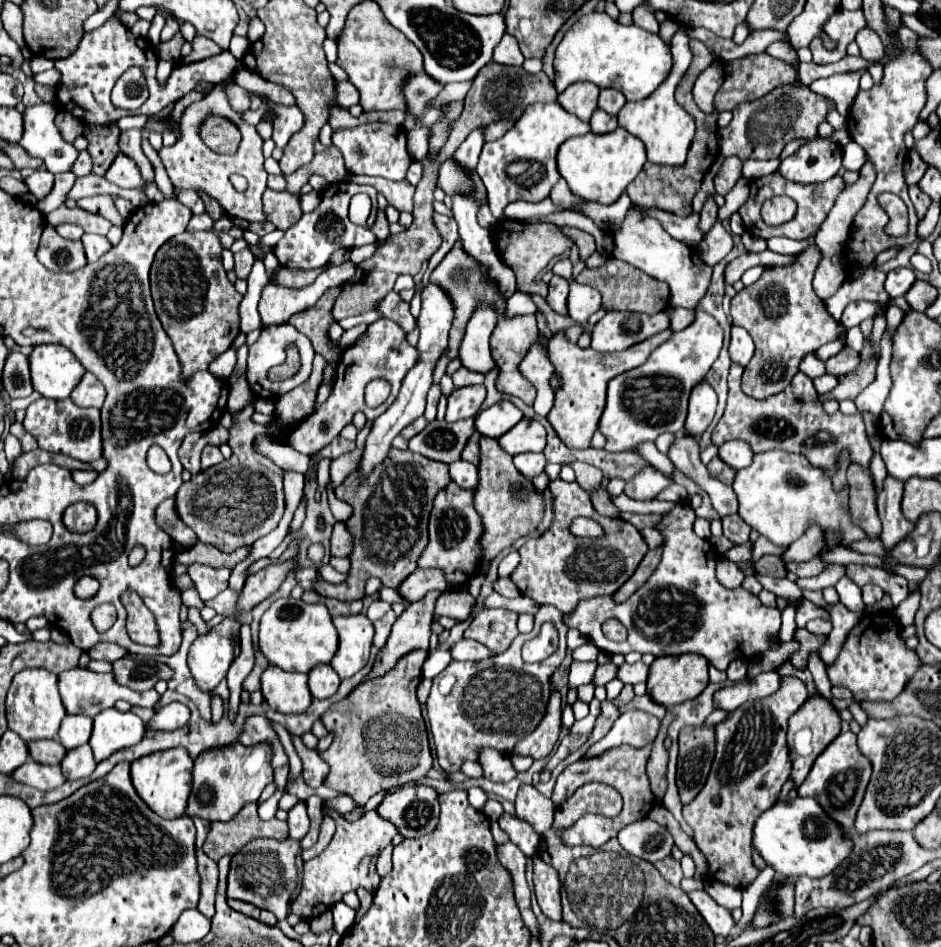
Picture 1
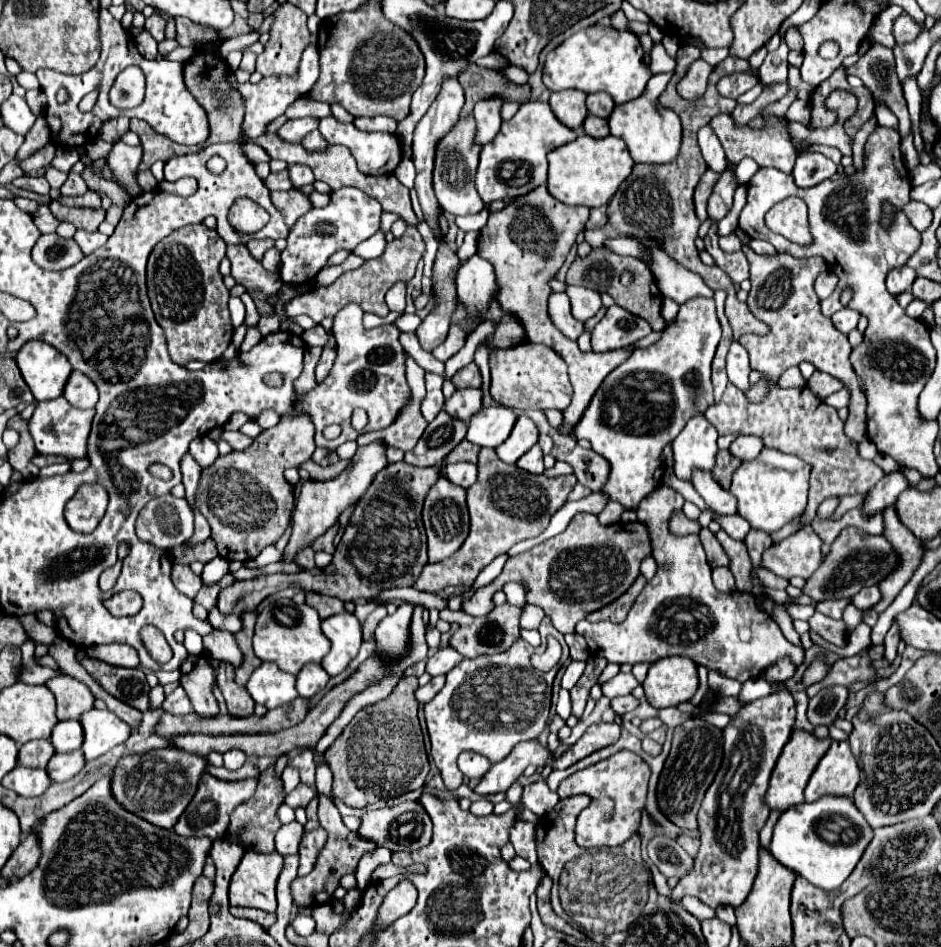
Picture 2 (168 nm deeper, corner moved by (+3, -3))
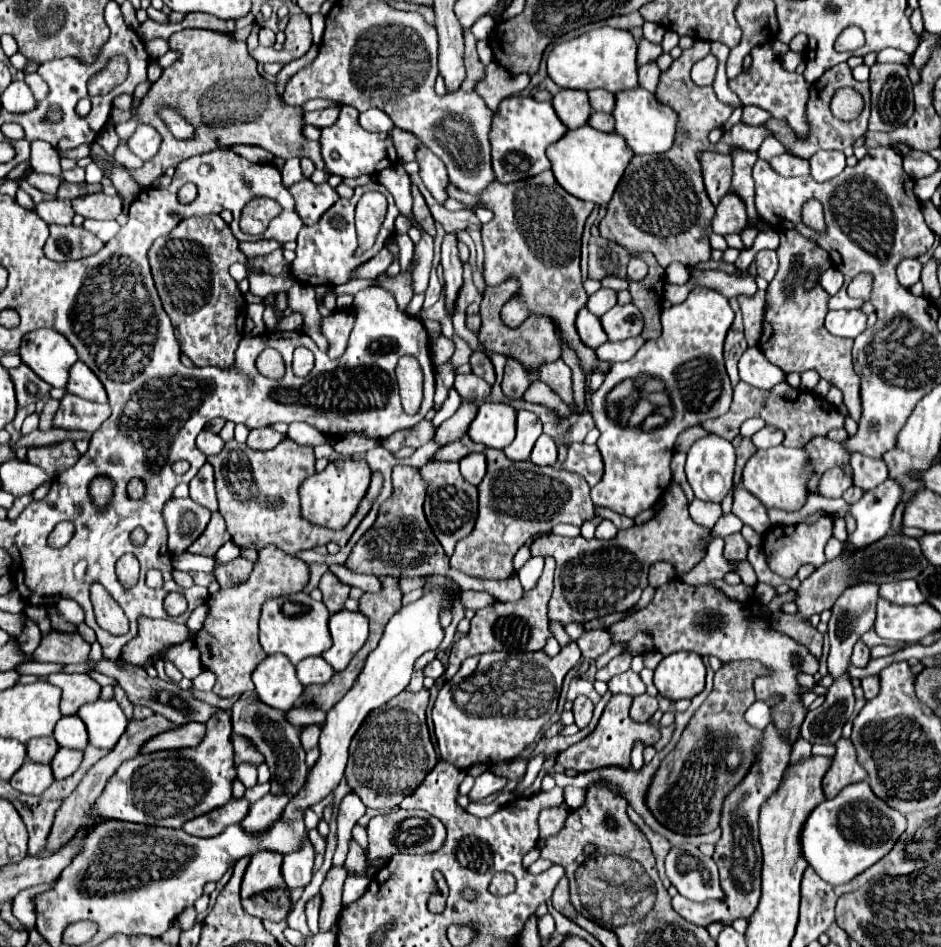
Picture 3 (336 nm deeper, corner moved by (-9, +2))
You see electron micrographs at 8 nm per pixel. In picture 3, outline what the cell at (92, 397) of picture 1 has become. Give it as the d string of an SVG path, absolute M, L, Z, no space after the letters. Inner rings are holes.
M75 362L71 372L69 372L69 382L67 382L67 392L93 400L93 402L107 402L107 394L99 378L83 364Z

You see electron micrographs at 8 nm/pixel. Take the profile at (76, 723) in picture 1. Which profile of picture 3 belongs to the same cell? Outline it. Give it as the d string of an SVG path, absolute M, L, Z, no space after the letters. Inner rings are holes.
M65 716L57 722L55 740L63 748L73 748L73 750L85 750L87 746L87 728L79 720L79 716Z

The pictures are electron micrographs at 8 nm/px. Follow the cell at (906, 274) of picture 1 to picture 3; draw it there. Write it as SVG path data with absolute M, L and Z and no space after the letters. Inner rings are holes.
M903 260L897 266L897 280L901 286L911 288L911 284L915 284L921 276L921 262L919 260Z

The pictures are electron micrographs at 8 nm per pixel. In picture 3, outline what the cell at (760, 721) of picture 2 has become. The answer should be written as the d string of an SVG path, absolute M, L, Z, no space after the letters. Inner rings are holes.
M769 724L763 732L759 762L751 768L751 772L745 776L745 780L727 796L723 804L723 818L721 818L721 830L723 836L715 846L713 860L719 866L719 876L723 884L725 898L723 900L709 900L707 904L693 904L691 900L683 896L673 898L673 908L691 924L695 926L709 926L713 922L721 922L723 926L731 926L733 920L745 918L749 920L759 904L761 896L761 844L759 844L759 810L767 796L771 796L787 770L791 746L785 740L779 740L775 736L775 726Z

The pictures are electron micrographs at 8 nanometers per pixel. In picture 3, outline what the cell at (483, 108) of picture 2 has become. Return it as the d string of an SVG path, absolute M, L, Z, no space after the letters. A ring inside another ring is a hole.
M491 62L485 68L485 76L475 86L475 92L487 102L491 110L495 110L503 98L509 98L511 94L521 92L527 84L529 84L529 74L519 74L507 80L505 72L499 72L499 68L495 68L495 62Z

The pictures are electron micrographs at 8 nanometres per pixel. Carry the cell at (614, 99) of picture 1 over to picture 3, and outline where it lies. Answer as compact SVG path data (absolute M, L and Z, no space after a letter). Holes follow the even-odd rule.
M591 90L589 94L589 104L597 112L611 112L615 106L615 96L607 90Z

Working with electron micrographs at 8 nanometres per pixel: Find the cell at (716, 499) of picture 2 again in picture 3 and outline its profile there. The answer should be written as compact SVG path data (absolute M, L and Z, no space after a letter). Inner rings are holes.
M737 486L735 494L733 494L733 514L745 526L751 526L757 534L763 534L771 526L763 502L741 486Z

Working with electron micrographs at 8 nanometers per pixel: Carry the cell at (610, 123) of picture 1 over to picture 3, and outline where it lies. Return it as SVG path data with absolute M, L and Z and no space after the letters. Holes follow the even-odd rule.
M593 112L587 120L587 124L599 132L613 132L613 116L611 114L603 114L603 112Z

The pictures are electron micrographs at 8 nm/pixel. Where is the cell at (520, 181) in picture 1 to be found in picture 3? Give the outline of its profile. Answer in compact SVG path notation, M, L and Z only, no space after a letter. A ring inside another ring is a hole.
M511 96L505 98L493 114L491 122L491 154L493 154L493 172L495 178L503 184L525 180L537 176L543 170L549 170L551 164L545 156L545 148L559 138L563 138L567 126L557 120L551 102L539 102L531 96Z

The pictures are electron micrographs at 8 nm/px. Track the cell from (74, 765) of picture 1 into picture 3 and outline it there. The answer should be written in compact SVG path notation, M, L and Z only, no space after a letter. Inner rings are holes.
M59 748L59 752L55 754L55 760L51 760L51 770L53 770L55 780L63 780L63 778L71 776L79 768L81 760L83 760L83 752Z

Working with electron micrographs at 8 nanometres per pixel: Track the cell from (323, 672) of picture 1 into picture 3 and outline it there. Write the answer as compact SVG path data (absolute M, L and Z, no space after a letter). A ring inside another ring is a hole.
M321 656L305 658L297 664L297 678L303 686L325 684L327 680L331 680L333 674L335 674L335 670Z

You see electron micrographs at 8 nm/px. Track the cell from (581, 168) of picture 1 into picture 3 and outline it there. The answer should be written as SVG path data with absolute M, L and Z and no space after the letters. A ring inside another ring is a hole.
M587 124L569 130L561 140L547 148L547 158L551 162L551 170L559 186L573 194L575 198L583 198L599 206L609 204L627 164L631 162L631 156L633 152L631 148L627 148L627 144L623 144L621 136L617 136L615 132L611 134L597 132Z

